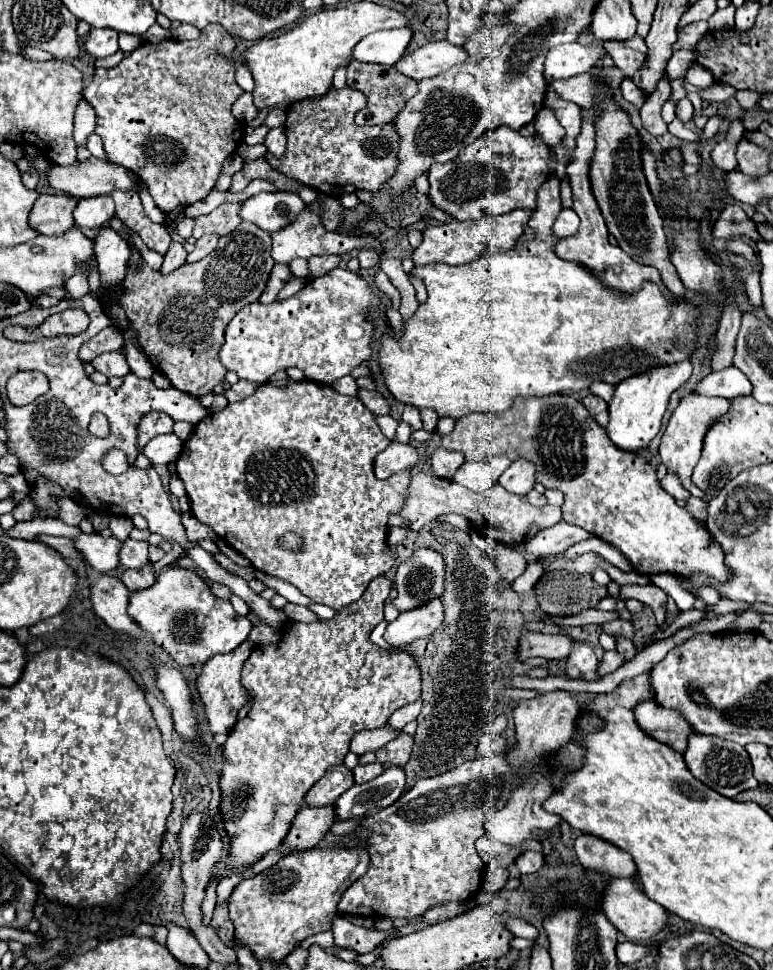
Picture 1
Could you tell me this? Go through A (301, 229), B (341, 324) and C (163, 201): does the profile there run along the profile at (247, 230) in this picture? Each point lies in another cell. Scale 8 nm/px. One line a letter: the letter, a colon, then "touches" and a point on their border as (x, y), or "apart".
A: touches (270, 249)
B: touches (236, 314)
C: apart

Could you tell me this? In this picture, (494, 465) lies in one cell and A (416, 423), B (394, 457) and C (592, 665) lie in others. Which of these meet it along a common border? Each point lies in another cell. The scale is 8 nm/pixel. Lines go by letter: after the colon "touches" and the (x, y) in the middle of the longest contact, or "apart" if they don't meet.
A: apart
B: apart
C: apart

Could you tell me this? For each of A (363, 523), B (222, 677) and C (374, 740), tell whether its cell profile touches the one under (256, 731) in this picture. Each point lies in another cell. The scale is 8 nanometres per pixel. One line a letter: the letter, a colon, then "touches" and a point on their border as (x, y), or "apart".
A: touches (363, 592)
B: touches (242, 668)
C: touches (365, 730)

